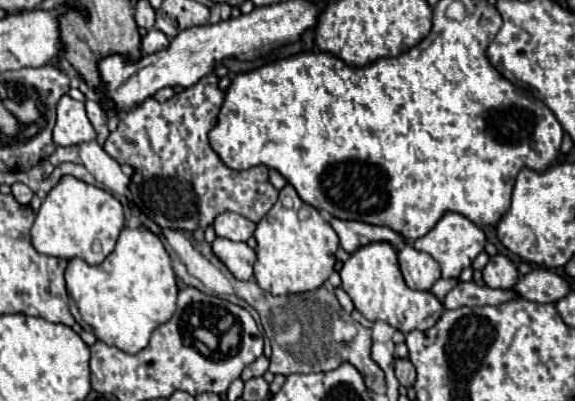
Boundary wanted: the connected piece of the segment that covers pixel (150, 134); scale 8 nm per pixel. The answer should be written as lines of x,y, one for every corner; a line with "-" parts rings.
207,75
197,85
173,95
165,103
159,103
155,97
147,97
143,103
123,111
119,117
109,113
111,135
105,141
105,151
117,163
129,163
131,167
135,167
135,175
131,177
129,185
131,197
141,207
141,211
157,225
183,231
195,231
197,227
205,229
223,211
235,211
247,217
249,221
259,223
265,217
265,213
275,205
279,191
269,183
269,169
265,165
257,165
245,171
233,171
213,151
207,135
209,129
213,129
217,123
217,115
223,101
225,91
219,89
219,77

